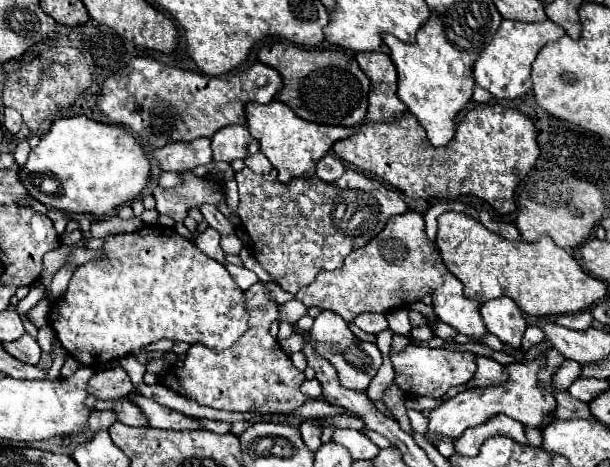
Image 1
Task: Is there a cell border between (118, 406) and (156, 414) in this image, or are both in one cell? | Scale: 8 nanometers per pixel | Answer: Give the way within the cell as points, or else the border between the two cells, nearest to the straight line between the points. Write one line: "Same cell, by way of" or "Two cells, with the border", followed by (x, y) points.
Two cells, with the border (128, 398), (128, 400), (131, 400), (143, 412), (143, 415), (145, 415), (145, 417), (147, 418), (148, 426)

